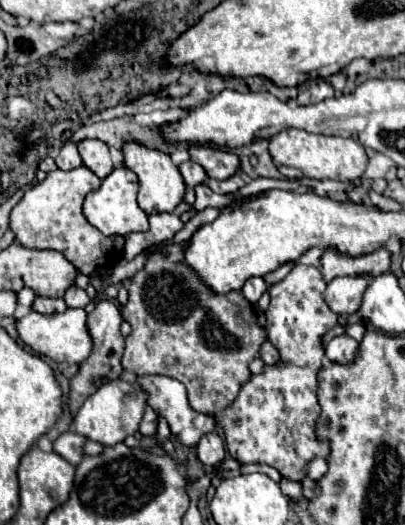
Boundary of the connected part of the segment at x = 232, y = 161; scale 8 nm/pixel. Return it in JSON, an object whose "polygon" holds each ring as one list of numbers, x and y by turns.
{"polygon":[[198,144,190,146,188,152,190,152,190,160,198,162,210,178,226,180,240,170,240,160,232,152,216,150,210,146,198,146]]}

